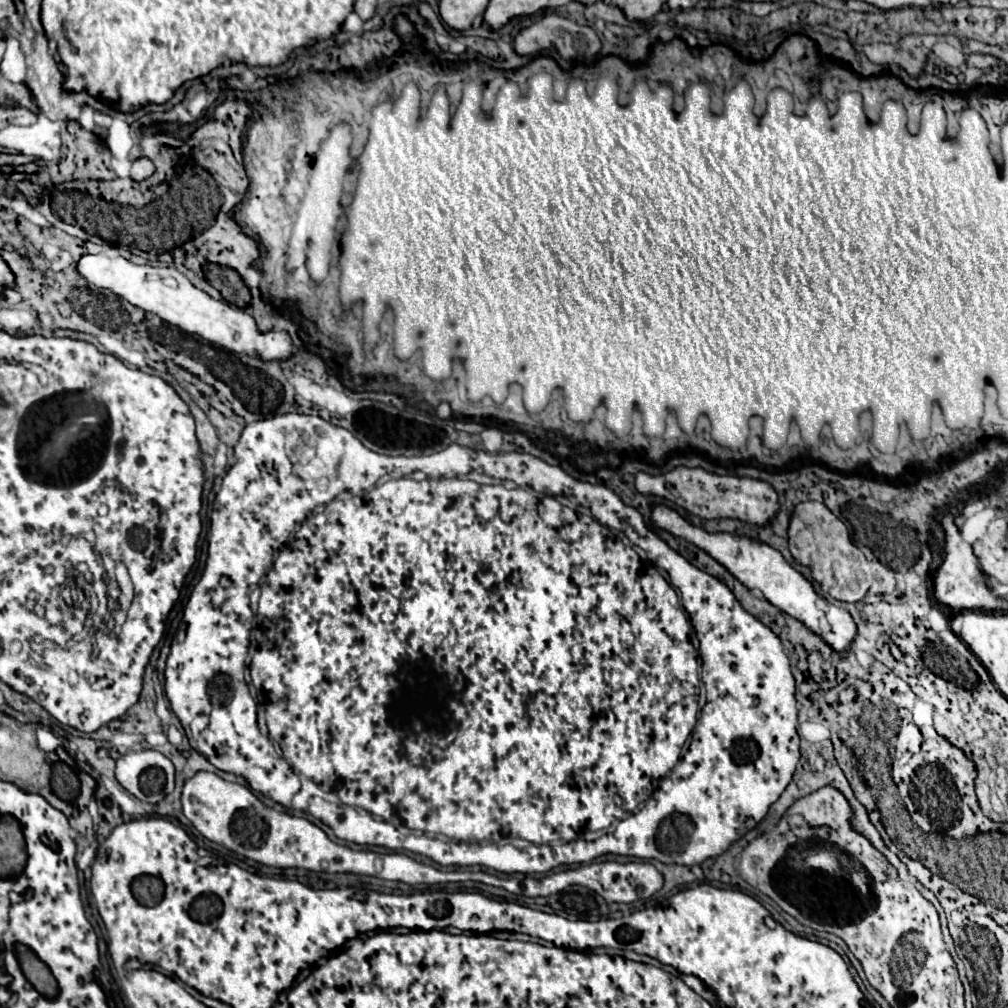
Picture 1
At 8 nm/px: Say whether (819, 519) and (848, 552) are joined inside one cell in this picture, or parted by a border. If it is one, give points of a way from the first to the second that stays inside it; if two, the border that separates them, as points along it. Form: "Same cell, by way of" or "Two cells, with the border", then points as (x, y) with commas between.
Same cell, by way of (826, 540)

